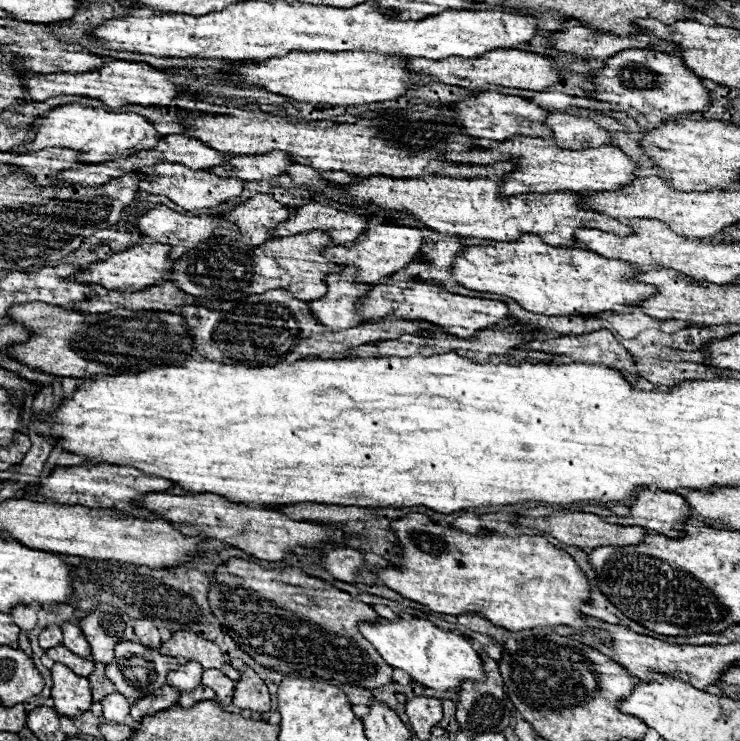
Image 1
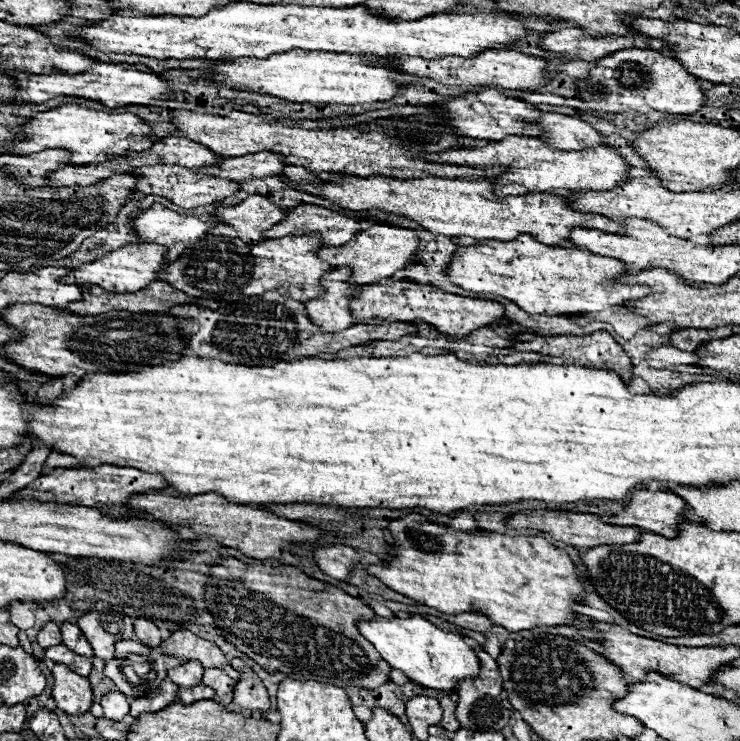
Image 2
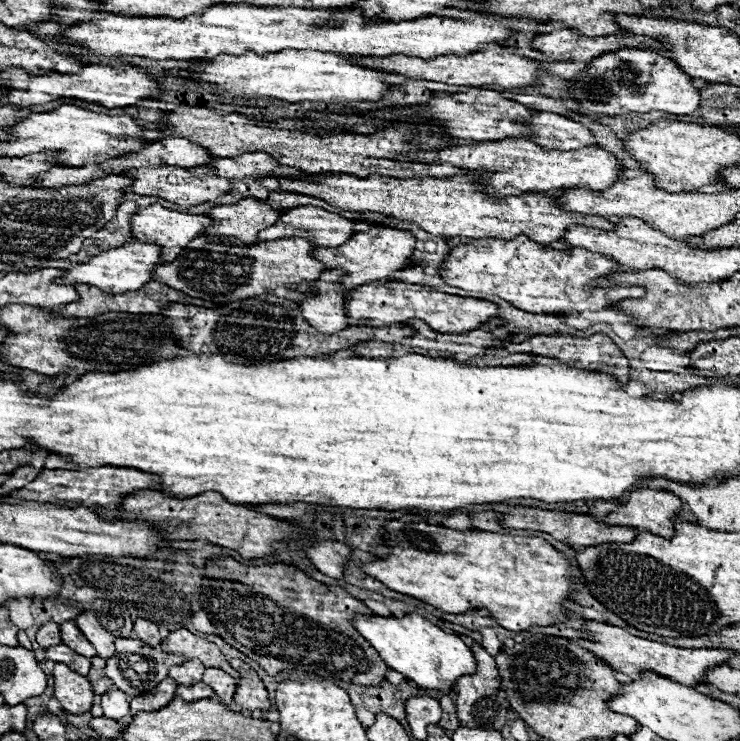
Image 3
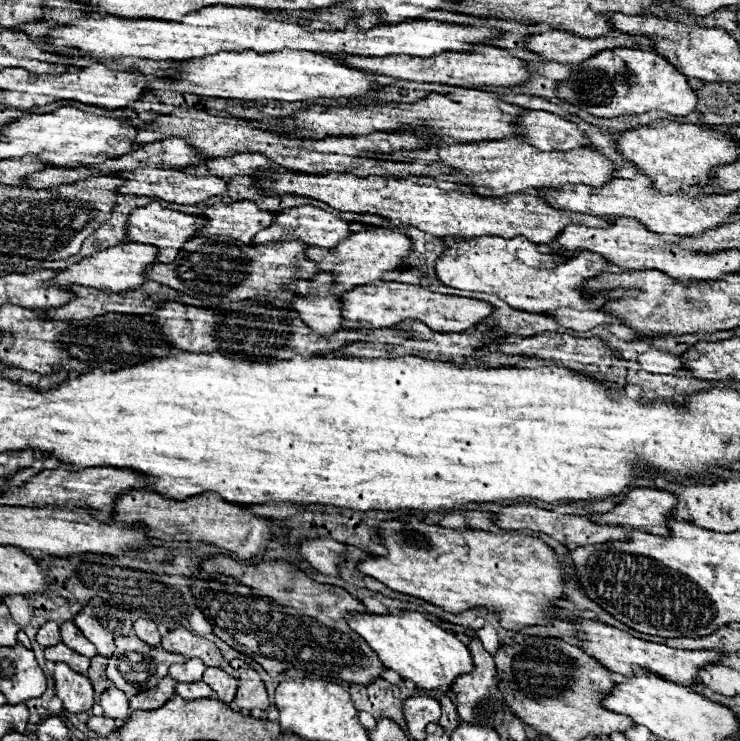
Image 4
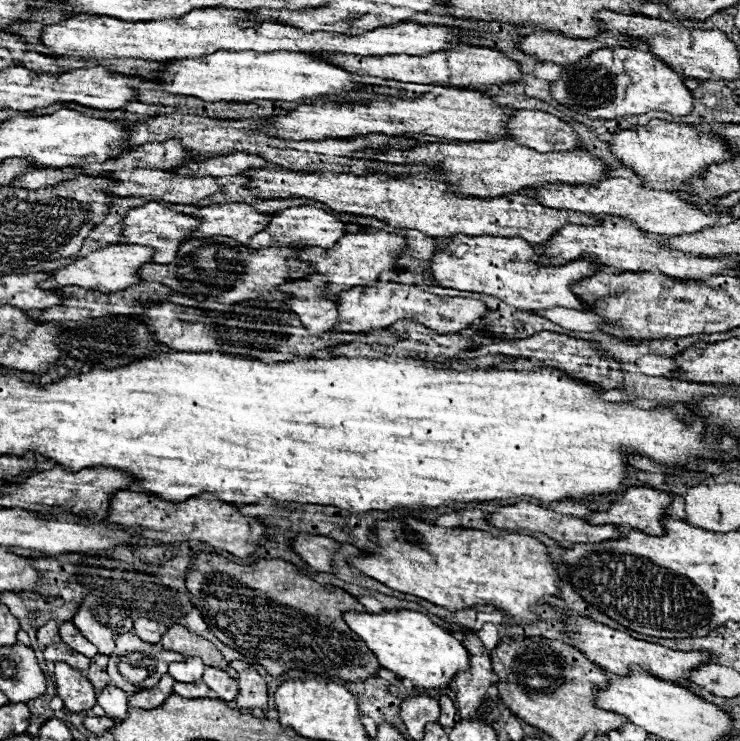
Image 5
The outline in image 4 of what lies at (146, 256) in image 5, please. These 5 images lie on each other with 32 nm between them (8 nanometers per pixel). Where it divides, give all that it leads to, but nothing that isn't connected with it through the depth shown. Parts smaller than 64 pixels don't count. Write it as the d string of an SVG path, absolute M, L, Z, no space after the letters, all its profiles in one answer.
M134 242L112 246L106 250L98 250L92 256L76 262L64 270L58 270L58 276L54 276L54 280L50 280L50 284L54 284L54 286L78 284L78 286L86 286L86 288L98 288L106 294L138 288L146 280L144 268L156 262L156 252L158 252L158 248L152 248L146 244L134 244Z

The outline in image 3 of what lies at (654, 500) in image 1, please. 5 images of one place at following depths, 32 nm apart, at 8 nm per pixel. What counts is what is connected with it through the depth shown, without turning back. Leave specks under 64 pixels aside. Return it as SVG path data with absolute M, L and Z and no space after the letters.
M636 488L630 492L628 500L620 504L618 510L606 514L604 518L596 518L604 524L630 526L636 530L644 530L662 538L674 536L674 518L680 510L680 498L666 490L650 490Z

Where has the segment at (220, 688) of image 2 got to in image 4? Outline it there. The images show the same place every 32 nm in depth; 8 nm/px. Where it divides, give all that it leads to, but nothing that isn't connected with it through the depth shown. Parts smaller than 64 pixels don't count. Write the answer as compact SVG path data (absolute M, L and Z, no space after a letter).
M208 666L202 680L216 692L218 700L222 700L222 702L226 702L226 704L230 704L230 702L234 700L236 688L238 688L238 686L236 686L236 678L228 676L228 674L222 672L220 668Z

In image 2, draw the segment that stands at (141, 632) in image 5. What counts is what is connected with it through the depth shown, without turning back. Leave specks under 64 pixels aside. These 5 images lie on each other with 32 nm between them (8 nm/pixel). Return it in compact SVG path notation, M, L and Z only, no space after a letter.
M134 620L134 634L142 644L146 644L150 648L156 648L162 642L160 630L150 620Z

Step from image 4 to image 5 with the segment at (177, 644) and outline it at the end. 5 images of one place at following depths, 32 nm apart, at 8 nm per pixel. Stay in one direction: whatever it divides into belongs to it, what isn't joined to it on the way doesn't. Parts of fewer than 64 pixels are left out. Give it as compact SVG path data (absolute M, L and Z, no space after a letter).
M174 626L174 628L168 628L166 634L162 636L162 646L166 650L172 650L172 652L180 652L184 654L186 658L192 658L192 656L198 656L204 660L206 666L214 666L214 668L220 668L224 672L228 672L232 678L238 678L238 672L234 668L230 668L230 664L224 660L224 656L220 654L220 650L208 642L206 638L202 636L196 636L192 632L188 632L186 628L182 626Z

